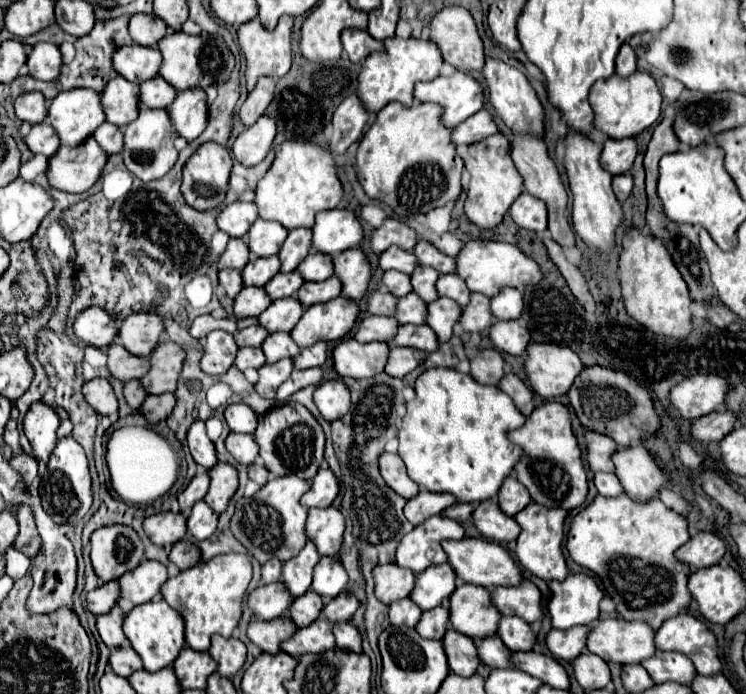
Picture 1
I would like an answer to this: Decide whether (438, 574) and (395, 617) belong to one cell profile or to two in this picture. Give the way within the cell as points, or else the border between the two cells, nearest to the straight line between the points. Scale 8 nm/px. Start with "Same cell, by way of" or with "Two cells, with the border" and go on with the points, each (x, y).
Two cells, with the border (409, 598), (416, 605), (418, 605), (418, 607), (420, 607), (420, 609), (422, 609), (423, 612)

